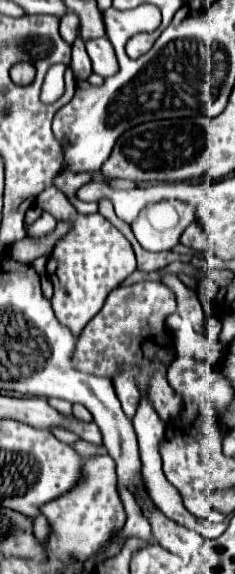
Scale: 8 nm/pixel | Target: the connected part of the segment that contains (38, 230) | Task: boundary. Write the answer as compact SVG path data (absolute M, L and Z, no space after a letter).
M43 211L41 213L41 217L27 229L27 235L33 235L33 237L41 237L41 235L45 235L45 233L51 233L53 229L55 229L55 217L53 215L49 215L47 211Z

